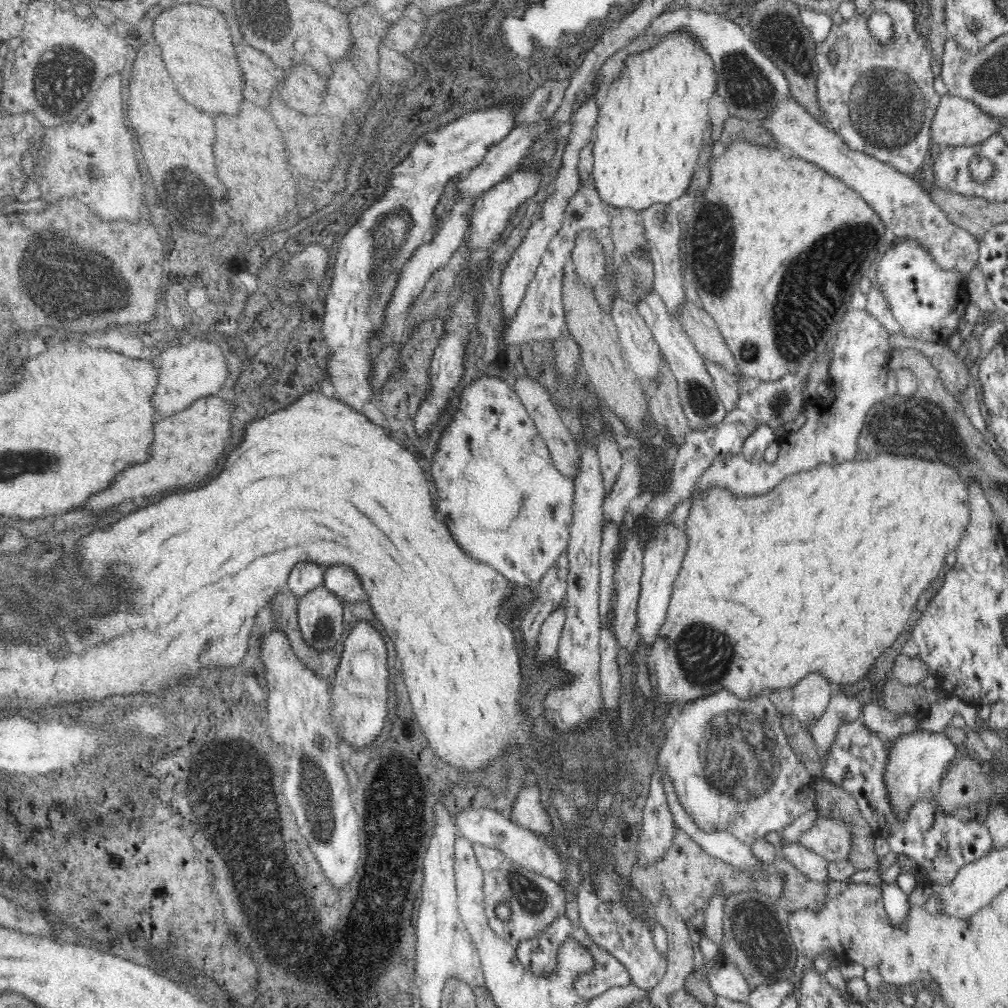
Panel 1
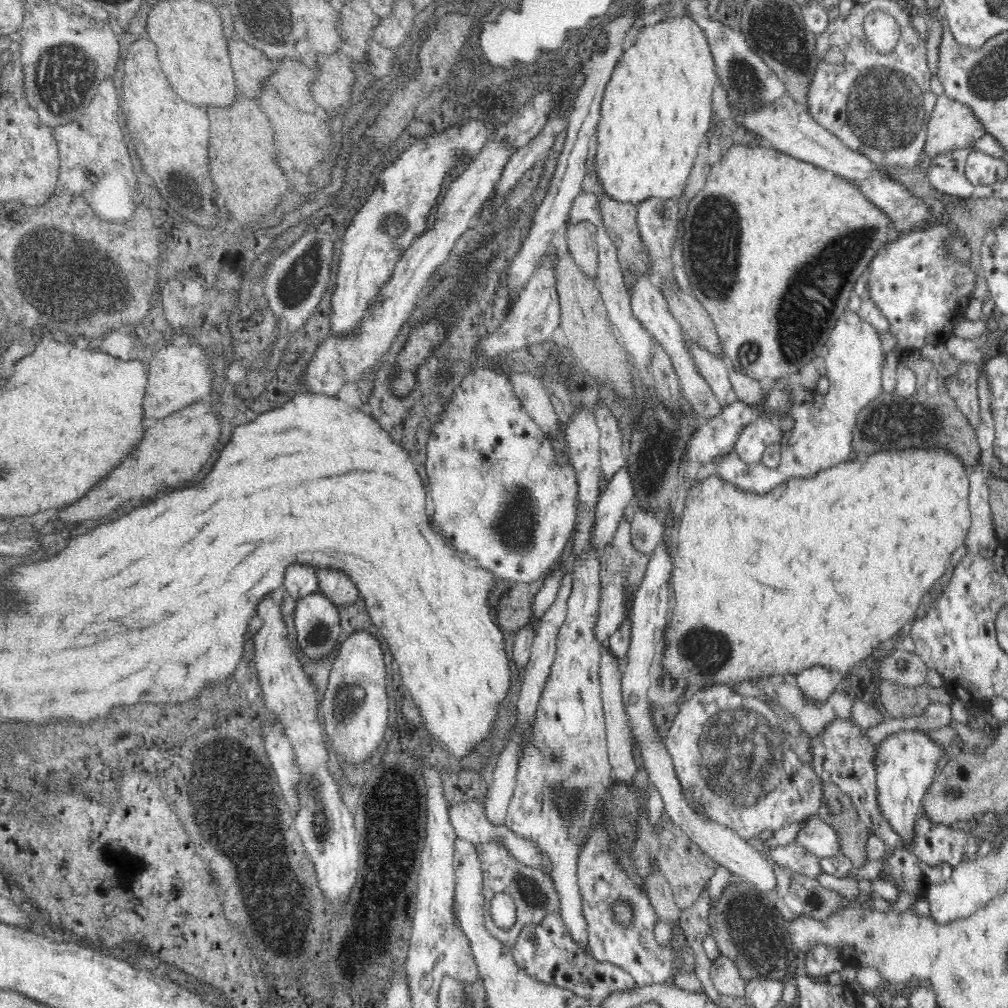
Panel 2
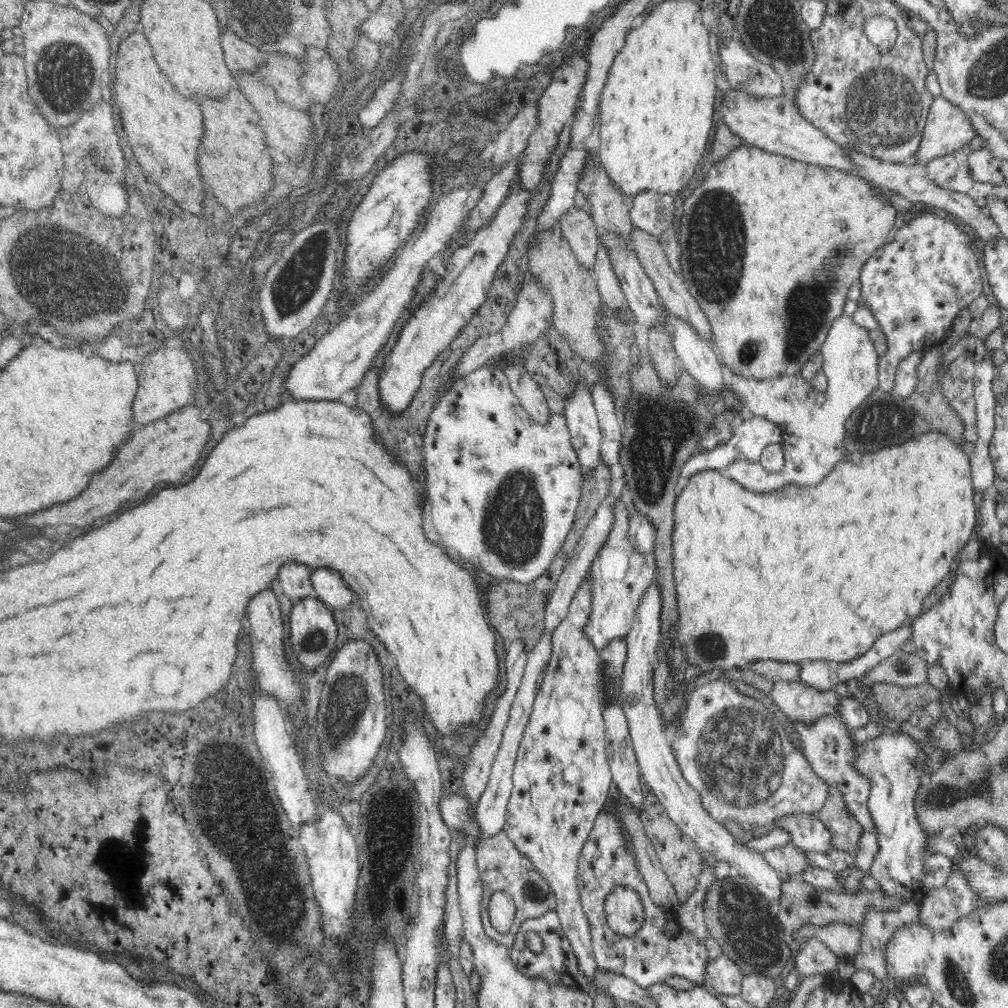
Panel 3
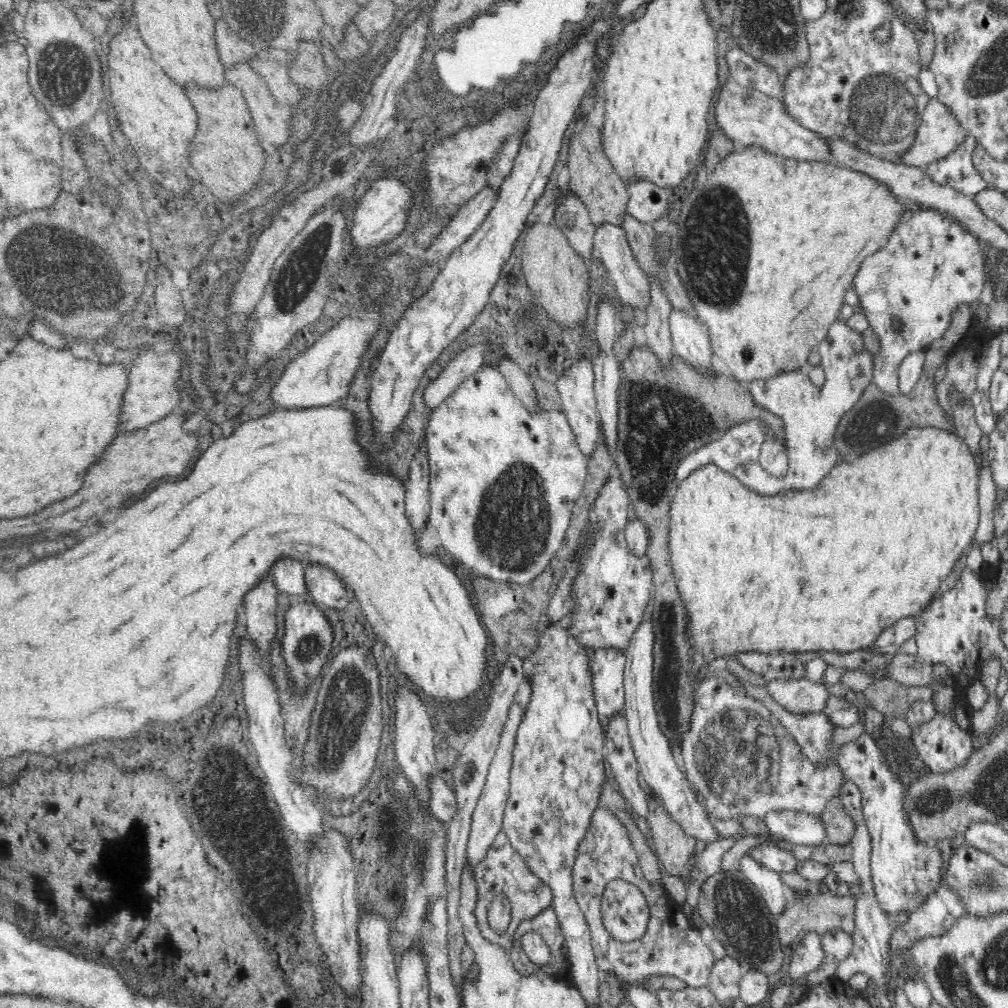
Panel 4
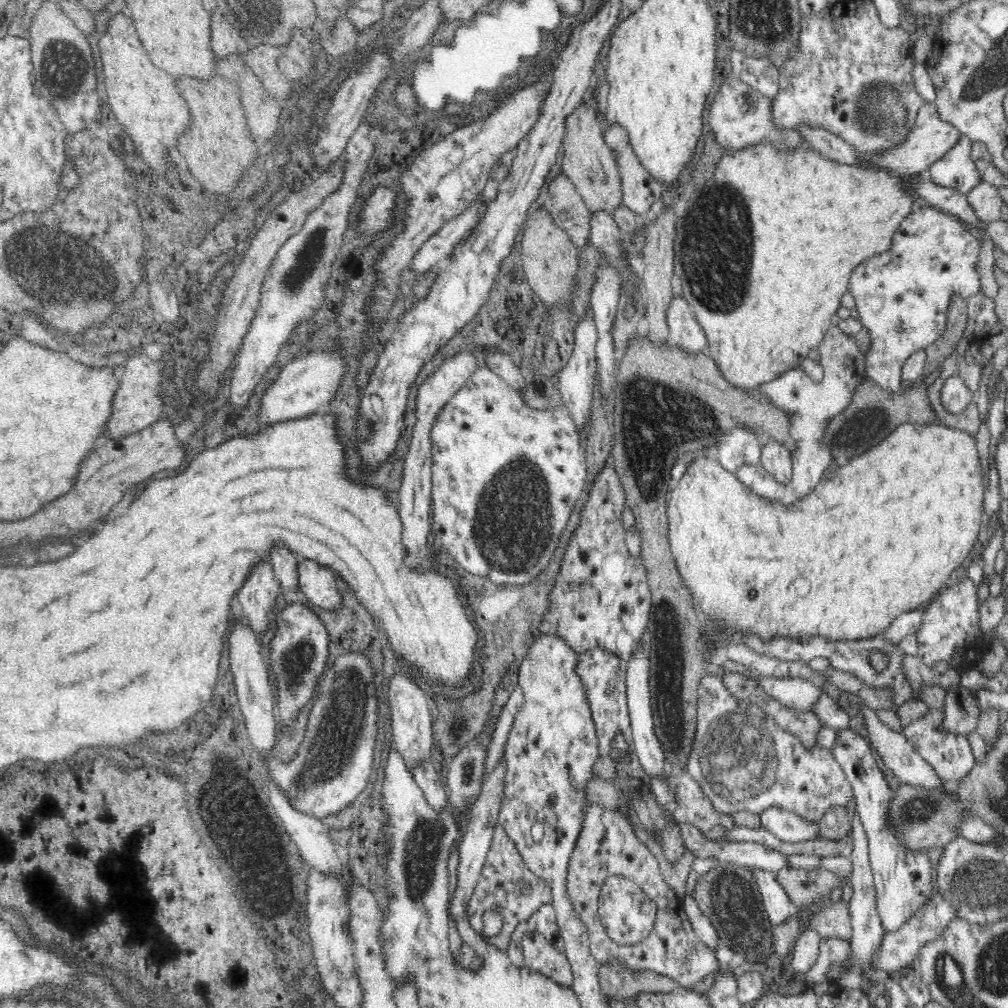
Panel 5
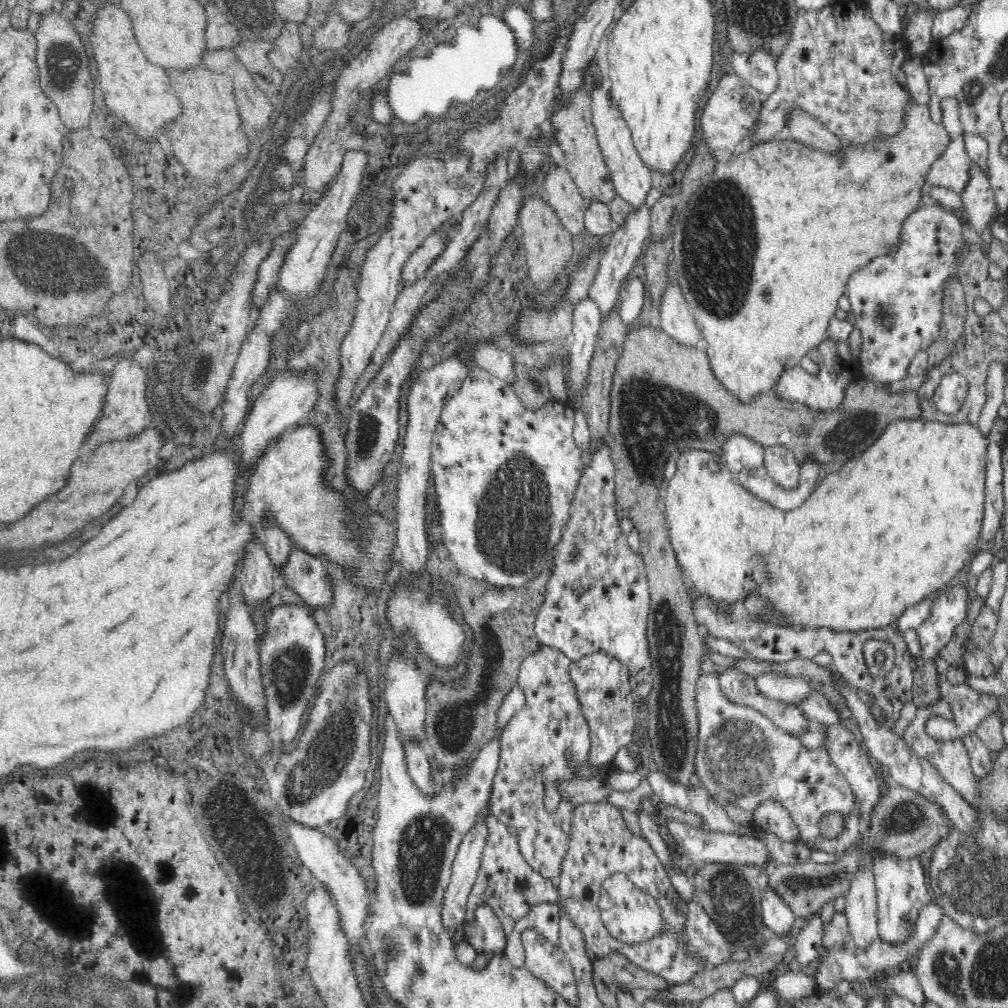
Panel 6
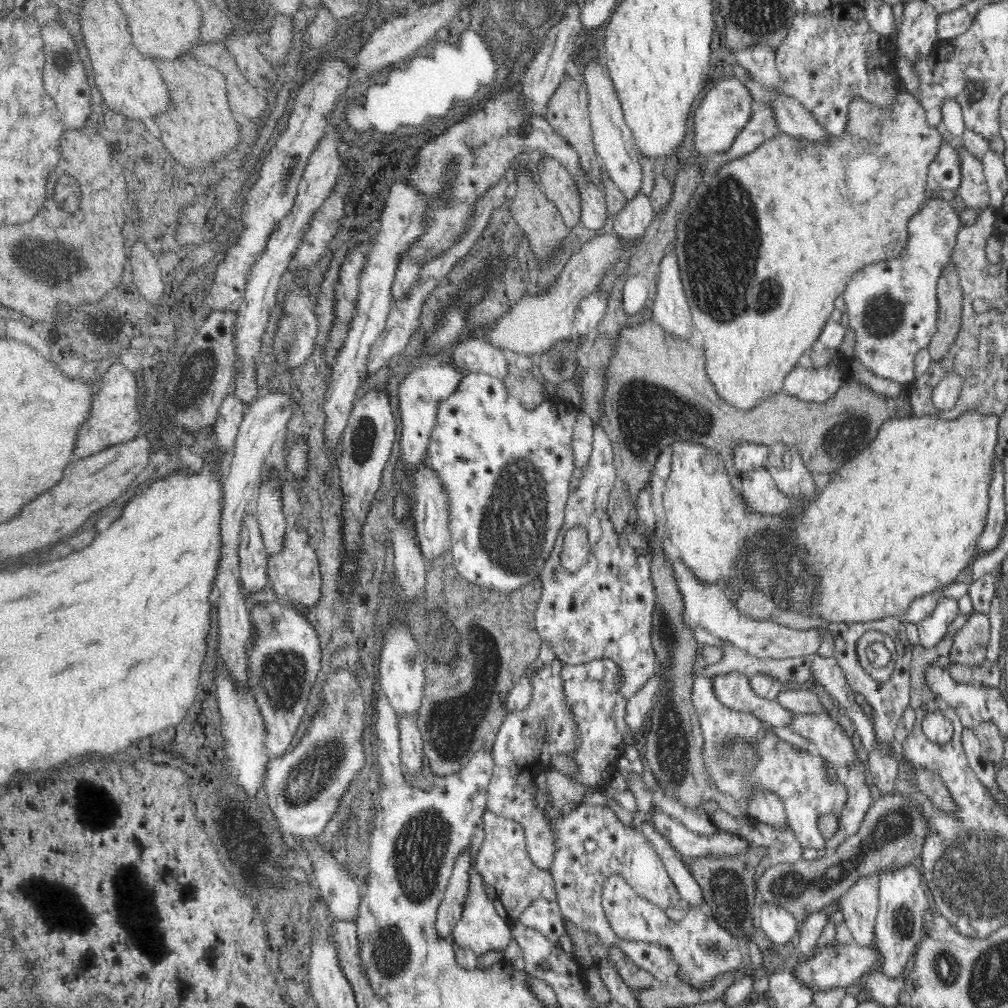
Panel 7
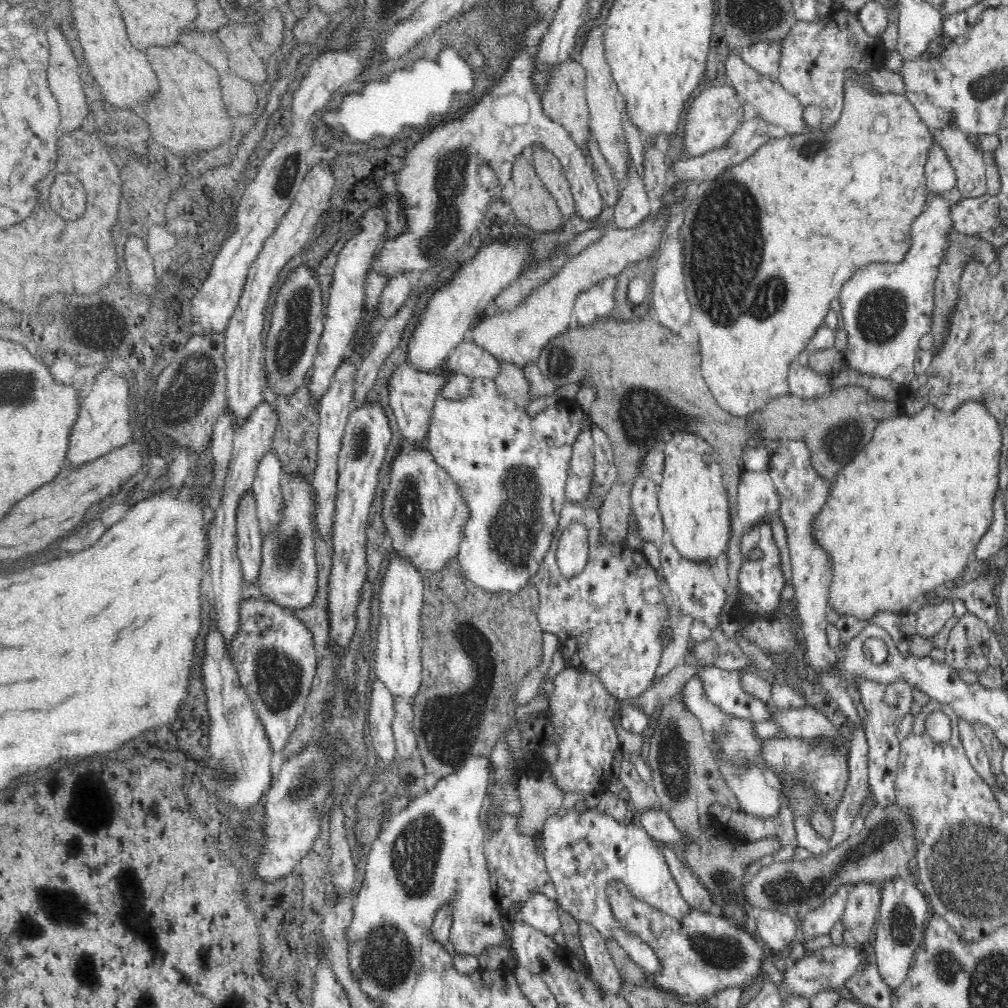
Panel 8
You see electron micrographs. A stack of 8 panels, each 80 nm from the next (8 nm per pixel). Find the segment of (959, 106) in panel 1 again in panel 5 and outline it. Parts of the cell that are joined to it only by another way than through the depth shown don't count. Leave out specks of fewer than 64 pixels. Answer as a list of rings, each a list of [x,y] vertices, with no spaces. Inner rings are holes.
[[[929,102],[924,104],[922,110],[918,112],[914,129],[910,130],[910,134],[906,134],[906,142],[902,142],[902,146],[890,146],[890,150],[861,152],[863,158],[868,161],[868,164],[863,166],[836,162],[807,146],[783,150],[775,148],[768,142],[724,154],[718,160],[712,180],[708,180],[706,186],[700,192],[690,196],[688,206],[686,206],[686,216],[678,218],[673,246],[676,250],[673,270],[681,280],[682,297],[688,301],[693,316],[696,317],[706,335],[707,346],[705,351],[714,359],[726,381],[732,383],[734,387],[744,389],[744,391],[755,392],[758,385],[770,382],[778,375],[789,370],[801,368],[801,363],[808,356],[808,352],[812,348],[817,348],[824,340],[824,335],[828,332],[828,329],[836,322],[836,311],[841,306],[840,300],[849,291],[848,278],[850,278],[852,270],[872,255],[877,255],[889,249],[895,230],[913,211],[912,201],[910,200],[912,194],[907,188],[907,180],[914,175],[923,174],[922,171],[928,169],[939,158],[942,158],[958,142],[961,135],[961,132],[950,122],[945,122],[940,117],[936,103]]]

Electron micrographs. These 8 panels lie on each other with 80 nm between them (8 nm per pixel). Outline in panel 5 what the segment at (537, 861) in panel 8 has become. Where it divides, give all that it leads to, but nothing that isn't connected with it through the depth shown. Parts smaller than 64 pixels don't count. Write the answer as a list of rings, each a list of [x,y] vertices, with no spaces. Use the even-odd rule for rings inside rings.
[[[500,823],[496,824],[493,835],[494,838],[492,838],[488,856],[482,867],[474,892],[469,898],[466,912],[474,931],[478,935],[482,935],[484,931],[482,926],[484,911],[492,911],[495,906],[499,906],[503,917],[502,929],[498,936],[488,937],[487,942],[497,946],[499,949],[506,950],[518,922],[528,920],[531,914],[536,913],[540,906],[551,904],[552,893],[550,885],[543,878],[534,878],[528,872],[528,867],[522,855],[518,852],[514,841],[507,835]]]

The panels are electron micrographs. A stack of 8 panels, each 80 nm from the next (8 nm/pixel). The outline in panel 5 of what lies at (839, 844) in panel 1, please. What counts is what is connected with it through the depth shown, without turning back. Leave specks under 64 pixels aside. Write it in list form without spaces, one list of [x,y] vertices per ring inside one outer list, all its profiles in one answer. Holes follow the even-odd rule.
[[[770,808],[759,814],[761,826],[784,842],[802,842],[819,837],[818,822],[804,821],[794,811],[781,812]]]

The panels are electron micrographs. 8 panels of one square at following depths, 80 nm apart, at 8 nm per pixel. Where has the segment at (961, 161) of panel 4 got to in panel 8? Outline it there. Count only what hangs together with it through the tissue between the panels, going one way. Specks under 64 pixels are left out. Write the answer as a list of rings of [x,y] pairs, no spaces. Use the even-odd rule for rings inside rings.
[[[938,143],[932,144],[928,150],[924,174],[926,186],[931,195],[938,195],[944,190],[950,190],[956,186],[956,173],[950,165],[944,149]]]

